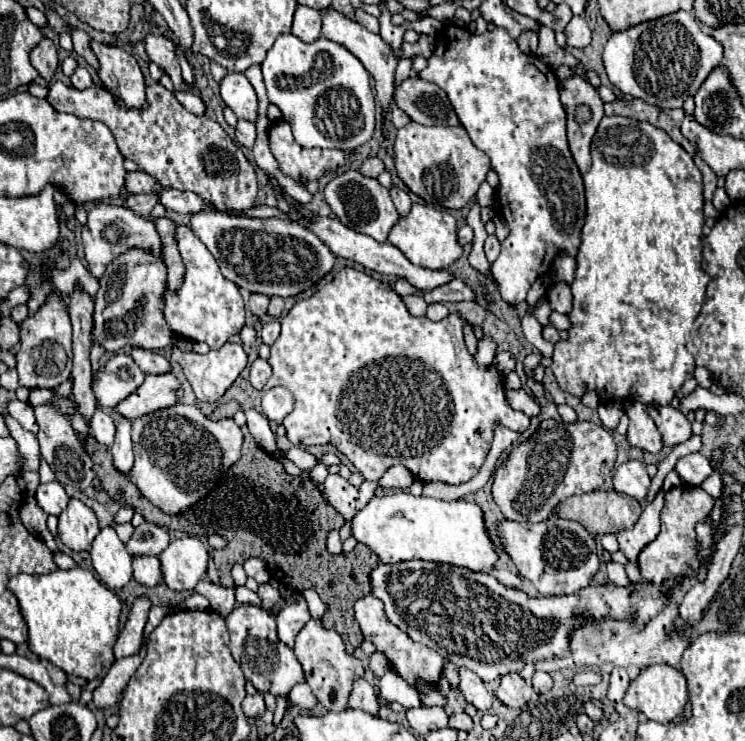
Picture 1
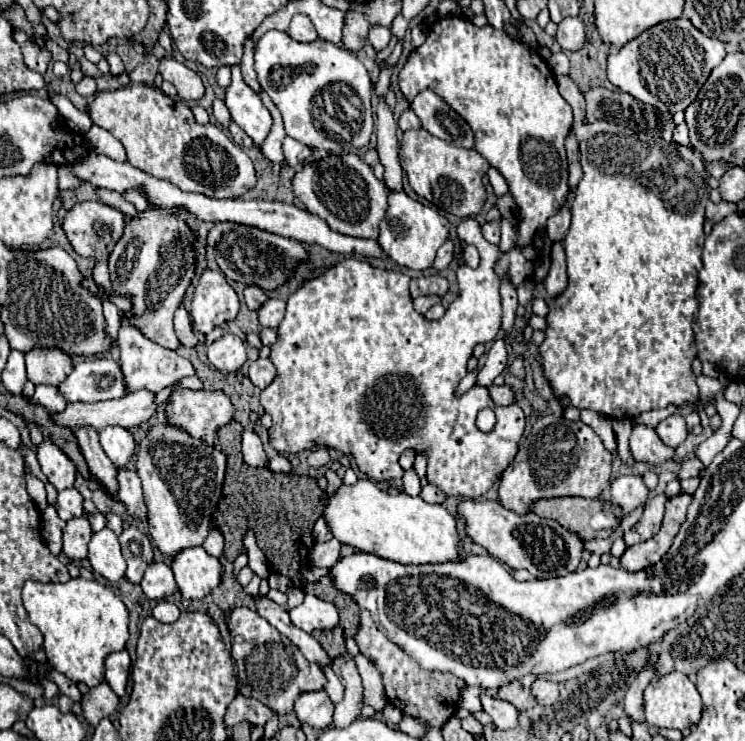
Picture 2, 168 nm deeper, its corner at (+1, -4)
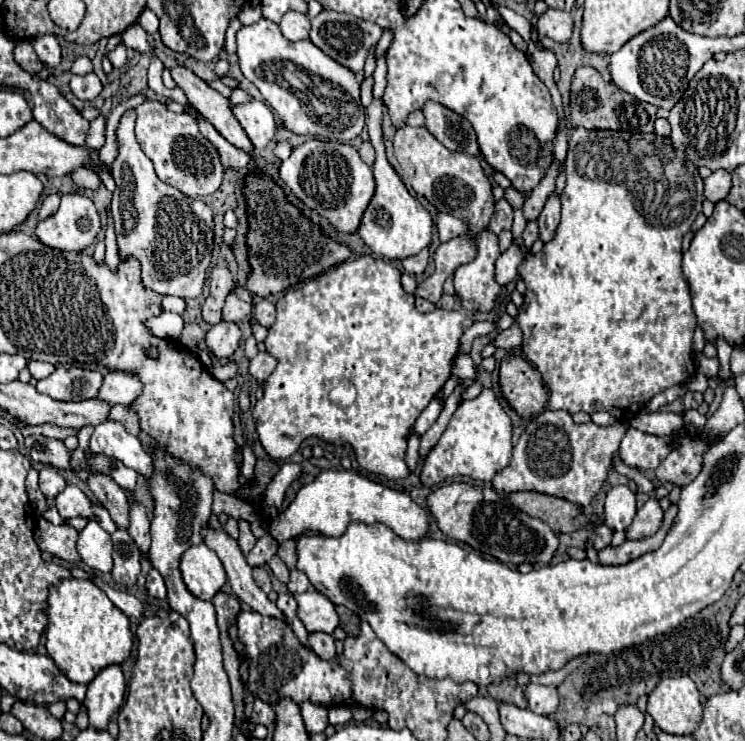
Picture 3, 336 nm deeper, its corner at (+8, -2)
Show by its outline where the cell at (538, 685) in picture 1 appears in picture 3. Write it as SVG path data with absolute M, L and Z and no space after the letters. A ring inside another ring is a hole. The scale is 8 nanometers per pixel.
M527 684L525 696L529 700L529 710L535 714L551 714L557 710L559 698L555 686L543 686L543 684Z

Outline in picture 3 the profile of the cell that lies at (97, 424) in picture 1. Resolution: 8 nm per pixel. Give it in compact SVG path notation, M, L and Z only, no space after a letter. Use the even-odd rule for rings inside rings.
M103 422L91 434L91 450L121 460L127 468L147 476L151 474L151 456L143 450L137 436L131 436L121 422Z

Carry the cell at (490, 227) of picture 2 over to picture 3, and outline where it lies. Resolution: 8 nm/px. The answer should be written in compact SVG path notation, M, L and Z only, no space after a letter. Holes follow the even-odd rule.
M499 200L495 204L495 214L491 216L489 230L493 234L499 234L501 230L509 230L513 224L513 208L507 204L507 200Z

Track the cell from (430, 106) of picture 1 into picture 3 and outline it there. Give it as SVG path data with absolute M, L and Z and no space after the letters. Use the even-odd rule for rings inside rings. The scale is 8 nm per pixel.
M425 102L423 106L425 114L425 128L449 150L479 156L477 138L473 132L473 126L465 116L455 114L453 110L441 106L439 102Z

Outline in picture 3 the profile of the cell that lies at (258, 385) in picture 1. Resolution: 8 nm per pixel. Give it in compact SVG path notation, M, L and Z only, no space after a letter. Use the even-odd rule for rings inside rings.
M259 352L259 354L249 362L249 374L261 384L261 382L265 382L265 380L271 376L271 372L275 370L275 366L277 366L275 358L271 358L267 352Z

